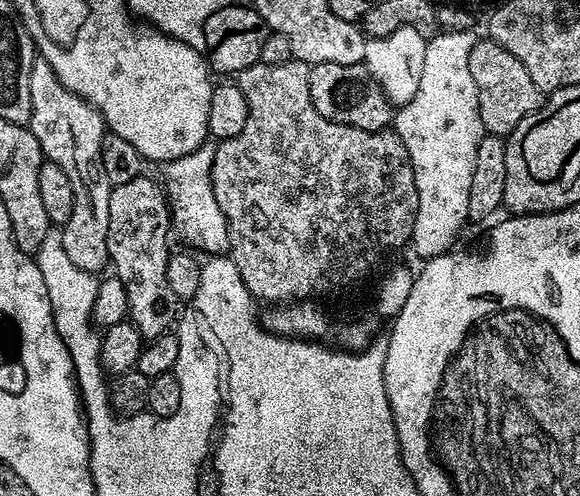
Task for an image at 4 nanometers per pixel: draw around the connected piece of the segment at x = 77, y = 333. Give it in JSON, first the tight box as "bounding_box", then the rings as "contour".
{"bounding_box":[34,229,100,365],"contour":[[[49,229],[34,258],[42,273],[42,281],[46,281],[46,293],[54,325],[57,333],[64,339],[70,361],[76,365],[80,363],[80,359],[99,360],[100,335],[92,335],[92,310],[95,309],[96,298],[100,295],[100,283],[96,280],[99,278],[91,271],[78,269],[78,265],[70,261],[64,244],[64,233],[60,229]]]}

